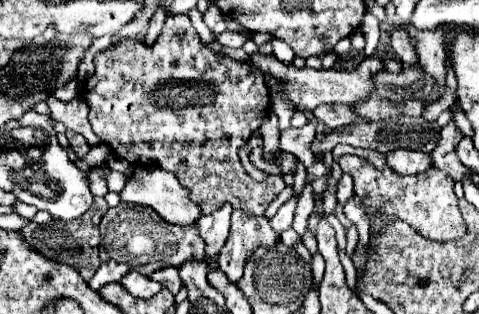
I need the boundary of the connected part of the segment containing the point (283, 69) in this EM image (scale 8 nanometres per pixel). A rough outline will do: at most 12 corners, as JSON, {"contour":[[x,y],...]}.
{"contour":[[252,54],[296,110],[370,96],[384,64],[364,58],[356,70],[312,70]]}

